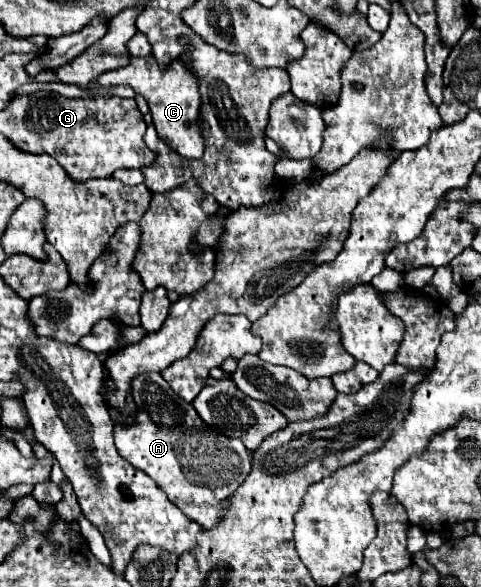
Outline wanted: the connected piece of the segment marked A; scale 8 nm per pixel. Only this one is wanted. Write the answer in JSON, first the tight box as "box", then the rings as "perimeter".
{"box":[111,372,251,528],"perimeter":[[[157,372],[141,374],[133,380],[133,400],[137,404],[137,416],[131,426],[125,426],[121,416],[117,416],[115,410],[111,412],[111,418],[115,422],[115,446],[117,446],[119,454],[125,460],[129,460],[133,466],[143,470],[147,476],[151,476],[157,482],[157,486],[167,494],[167,498],[175,506],[179,506],[185,516],[189,516],[189,520],[197,522],[203,528],[213,528],[219,522],[219,518],[225,514],[223,498],[227,498],[231,492],[235,492],[237,486],[243,484],[245,476],[251,470],[247,448],[237,438],[227,438],[221,432],[213,432],[197,416],[195,408],[191,404],[187,404],[185,400],[181,400],[169,388],[169,384],[163,380],[163,376]]]}

